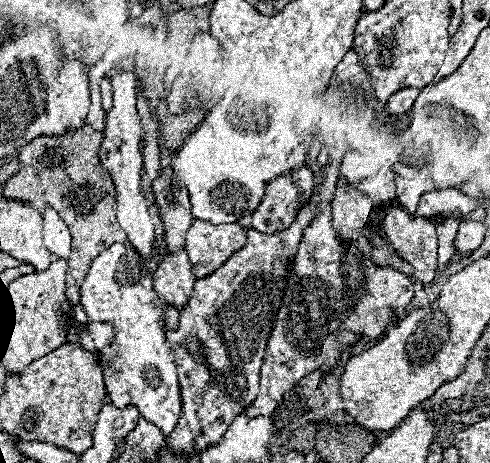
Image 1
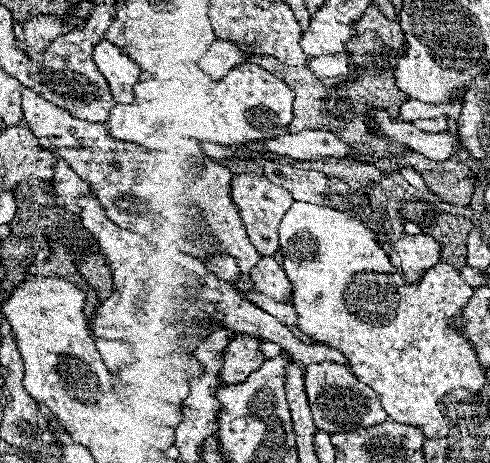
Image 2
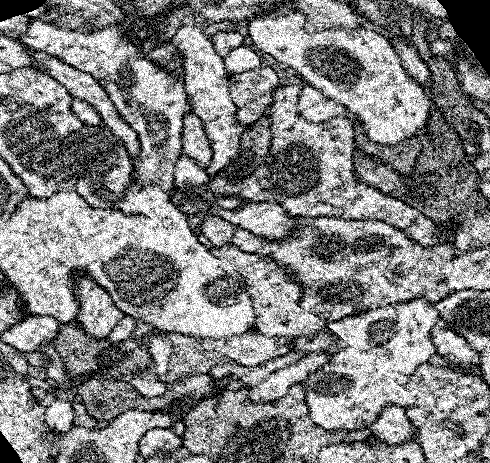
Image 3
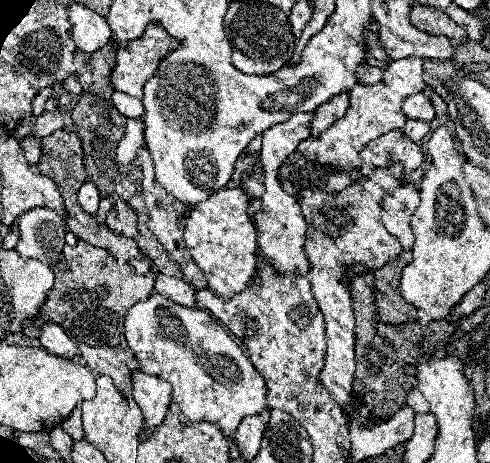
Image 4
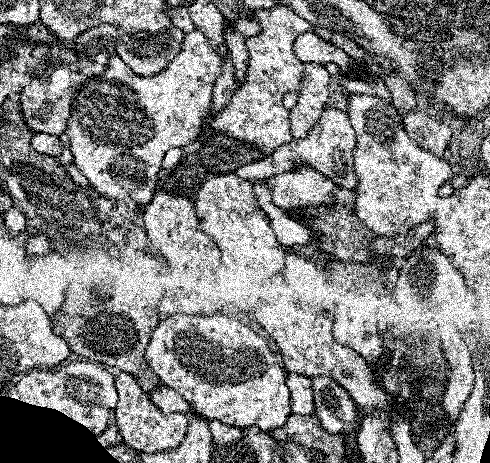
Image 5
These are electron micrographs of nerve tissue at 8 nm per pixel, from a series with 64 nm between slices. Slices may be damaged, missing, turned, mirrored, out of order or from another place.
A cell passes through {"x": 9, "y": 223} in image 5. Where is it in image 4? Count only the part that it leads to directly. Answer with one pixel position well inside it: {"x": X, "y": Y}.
{"x": 88, "y": 198}

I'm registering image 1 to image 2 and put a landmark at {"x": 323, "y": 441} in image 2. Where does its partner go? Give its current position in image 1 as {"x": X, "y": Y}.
{"x": 392, "y": 106}

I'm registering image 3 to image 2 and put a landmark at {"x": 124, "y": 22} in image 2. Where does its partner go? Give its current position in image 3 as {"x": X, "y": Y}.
{"x": 472, "y": 397}

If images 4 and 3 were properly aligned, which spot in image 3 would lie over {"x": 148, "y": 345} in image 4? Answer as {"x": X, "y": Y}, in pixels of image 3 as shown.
{"x": 351, "y": 413}

